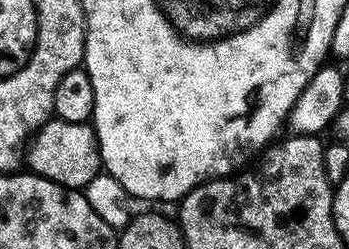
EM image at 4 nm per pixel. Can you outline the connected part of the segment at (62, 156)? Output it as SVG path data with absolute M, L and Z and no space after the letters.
M51 118L42 124L39 131L33 134L26 147L26 167L31 174L41 175L50 181L54 181L63 187L75 187L77 189L87 188L87 183L96 179L96 174L101 174L102 164L100 162L100 146L96 140L96 129L91 122L75 123L74 121L62 121Z

